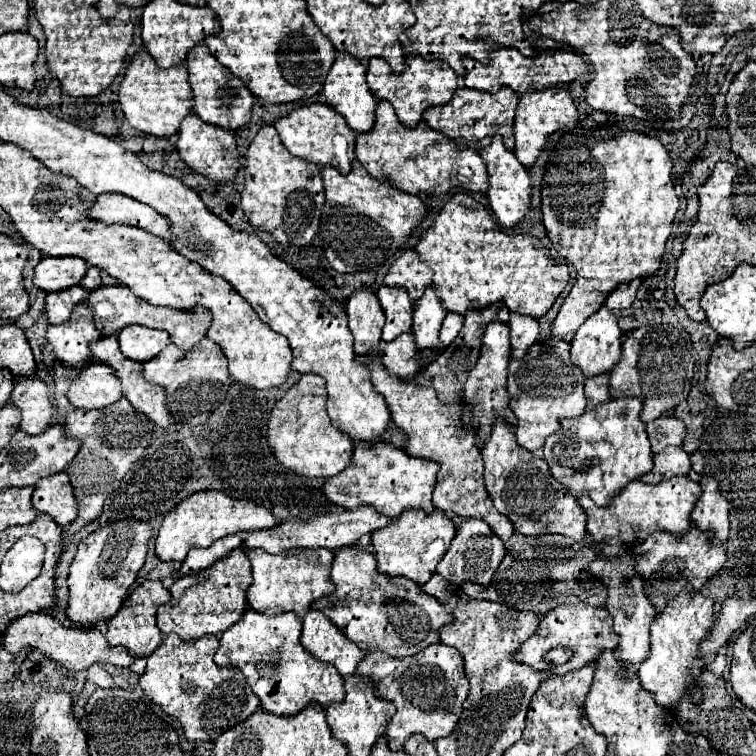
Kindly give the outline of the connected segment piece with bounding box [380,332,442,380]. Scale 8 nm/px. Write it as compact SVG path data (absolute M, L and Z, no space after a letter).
M408 332L382 346L380 362L390 374L406 380L406 378L414 376L416 372L420 372L424 358L434 362L440 352L442 352L442 346L436 350L430 350L430 352L418 352L416 344L414 344L414 336L412 336L412 332Z

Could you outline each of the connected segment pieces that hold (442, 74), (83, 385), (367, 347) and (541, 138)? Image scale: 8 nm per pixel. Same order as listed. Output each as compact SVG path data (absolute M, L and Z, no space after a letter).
M406 56L406 68L400 76L394 76L394 72L392 72L392 68L388 68L386 60L374 58L374 60L370 60L366 80L368 80L372 94L378 100L388 100L394 106L398 120L402 124L406 124L406 128L416 128L416 124L422 120L422 114L426 108L446 104L458 88L458 84L456 84L458 76L446 62L442 62L442 60L428 62L428 60L422 60L420 56Z
M92 362L90 366L82 368L80 374L74 378L66 398L74 408L84 410L106 408L122 398L120 380L116 378L110 366Z
M362 288L354 292L354 296L346 304L350 330L354 334L354 352L356 356L368 356L378 348L382 328L384 328L384 312L370 288Z
M550 88L546 92L530 92L520 98L516 120L514 120L514 136L516 136L516 158L522 166L532 168L536 164L538 154L548 144L550 134L570 134L578 126L578 110L568 90Z

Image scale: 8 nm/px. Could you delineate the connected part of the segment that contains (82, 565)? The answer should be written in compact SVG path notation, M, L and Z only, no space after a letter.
M126 518L92 532L78 544L68 576L70 604L66 608L66 614L72 622L88 628L94 626L100 618L110 618L120 610L132 582L138 576L138 570L146 560L150 536L150 524L136 518Z

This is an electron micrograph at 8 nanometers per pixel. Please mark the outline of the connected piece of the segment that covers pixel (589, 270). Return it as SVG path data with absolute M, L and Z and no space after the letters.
M636 130L612 140L592 140L582 134L562 136L550 154L542 184L542 216L548 238L556 252L576 268L576 282L566 296L558 318L552 322L552 336L574 334L608 298L608 292L636 278L648 278L662 266L664 246L680 200L672 184L672 160L660 140Z

